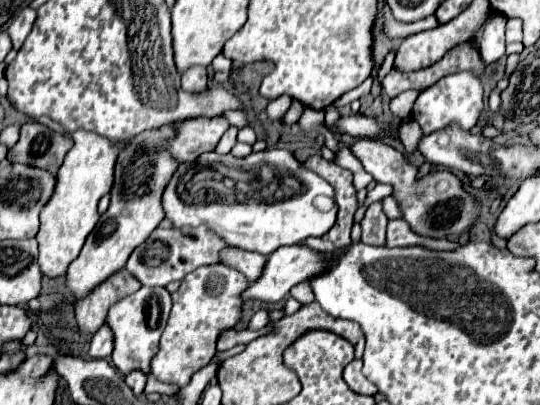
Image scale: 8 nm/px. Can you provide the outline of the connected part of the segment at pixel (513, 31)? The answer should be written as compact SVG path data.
M507 20L507 44L521 42L521 24L519 20Z

